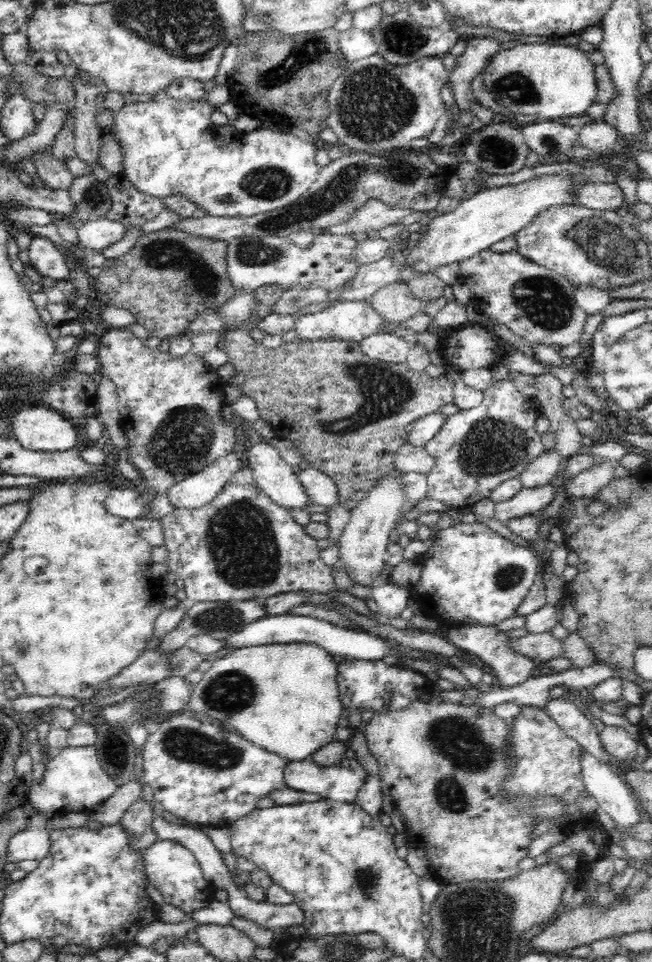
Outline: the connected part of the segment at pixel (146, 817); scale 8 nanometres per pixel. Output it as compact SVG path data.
M140 798L140 800L134 800L134 804L127 808L121 816L118 823L122 824L124 829L130 831L130 835L132 835L130 845L132 847L145 850L152 846L154 842L159 841L154 829L152 829L154 813L153 805Z

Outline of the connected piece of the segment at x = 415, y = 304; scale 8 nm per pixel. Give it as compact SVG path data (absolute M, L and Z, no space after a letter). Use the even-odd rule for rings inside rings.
M398 281L383 286L368 301L387 322L404 322L416 316L422 308L422 300L412 296L408 286Z

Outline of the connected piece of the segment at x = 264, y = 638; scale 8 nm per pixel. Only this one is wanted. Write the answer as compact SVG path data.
M286 613L277 616L268 615L262 620L256 620L255 623L248 624L242 632L238 632L225 641L225 648L230 650L250 647L265 646L267 644L290 644L290 643L314 643L318 648L322 648L329 655L344 657L344 660L380 660L386 654L394 654L390 646L380 638L379 635L366 634L365 632L354 632L346 630L340 626L334 626L326 620L317 620L310 616L294 616Z

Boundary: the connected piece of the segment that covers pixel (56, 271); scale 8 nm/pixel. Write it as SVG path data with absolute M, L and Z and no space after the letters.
M34 235L30 247L27 249L30 257L29 265L34 267L42 276L48 276L48 278L54 278L57 281L64 281L70 278L69 268L66 268L65 257L60 254L62 250L54 248L54 243L48 240L46 237L40 237Z

